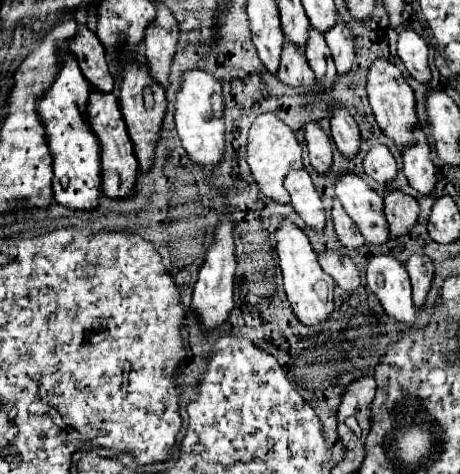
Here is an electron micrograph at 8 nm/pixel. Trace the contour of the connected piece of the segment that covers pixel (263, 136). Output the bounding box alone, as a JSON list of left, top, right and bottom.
[247,114,303,204]

